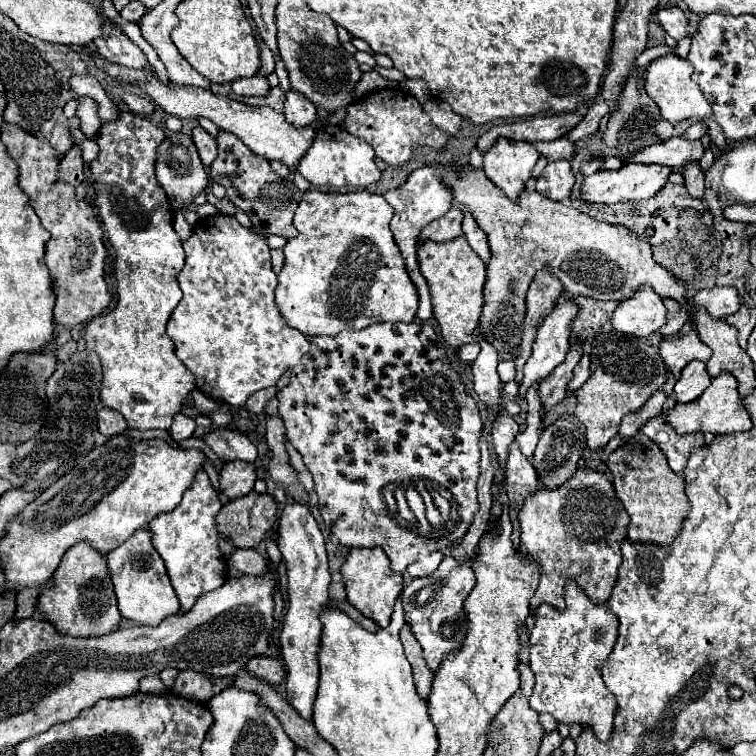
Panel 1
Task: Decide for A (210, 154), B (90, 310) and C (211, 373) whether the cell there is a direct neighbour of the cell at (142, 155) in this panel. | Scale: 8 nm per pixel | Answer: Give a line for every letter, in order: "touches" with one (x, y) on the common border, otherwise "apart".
A: apart
B: touches (98, 216)
C: touches (171, 313)

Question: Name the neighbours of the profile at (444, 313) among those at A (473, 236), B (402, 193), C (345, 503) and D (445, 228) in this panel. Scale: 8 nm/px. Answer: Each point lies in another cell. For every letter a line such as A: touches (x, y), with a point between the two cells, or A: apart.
A: touches (474, 250)
B: touches (425, 278)
C: touches (444, 342)
D: touches (440, 241)

